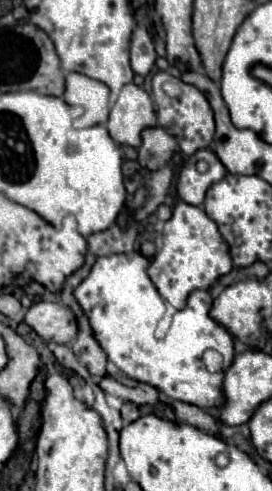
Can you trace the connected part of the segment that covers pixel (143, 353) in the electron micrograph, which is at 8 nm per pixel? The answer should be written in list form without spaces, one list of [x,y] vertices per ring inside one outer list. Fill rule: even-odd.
[[[138,248],[128,254],[110,254],[110,256],[98,258],[94,262],[88,278],[84,278],[84,282],[80,282],[80,286],[76,286],[76,300],[80,302],[80,308],[84,310],[86,318],[90,320],[94,338],[100,342],[100,348],[106,352],[108,360],[112,360],[118,366],[120,372],[124,372],[126,376],[130,376],[138,382],[154,386],[156,390],[160,390],[162,394],[166,394],[172,400],[180,400],[180,402],[194,404],[198,408],[212,410],[222,404],[222,378],[224,378],[222,372],[234,360],[234,338],[226,328],[222,328],[218,322],[214,322],[210,318],[208,312],[212,306],[212,296],[206,290],[194,290],[186,302],[186,308],[182,308],[174,314],[172,326],[166,332],[166,336],[158,340],[154,336],[154,332],[156,332],[160,318],[166,312],[166,302],[146,274],[148,262],[150,260],[146,256],[142,256]],[[206,348],[214,348],[222,354],[222,358],[224,358],[222,372],[210,374],[206,370],[206,366],[202,362],[202,354],[206,352]]]

